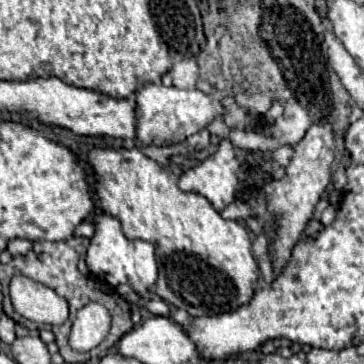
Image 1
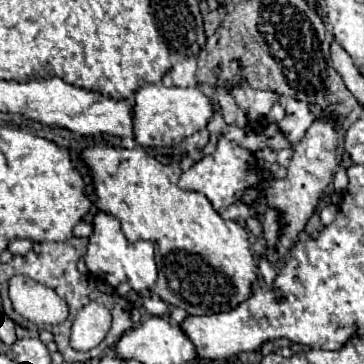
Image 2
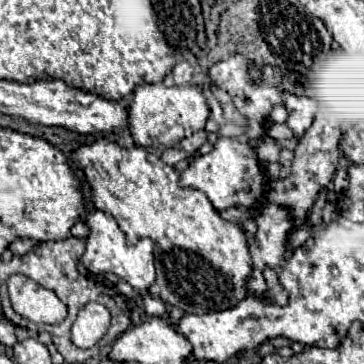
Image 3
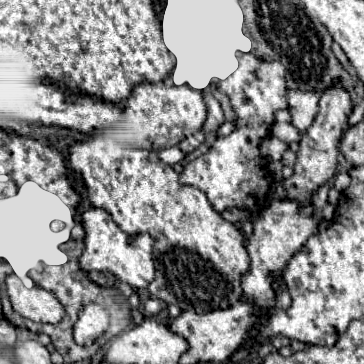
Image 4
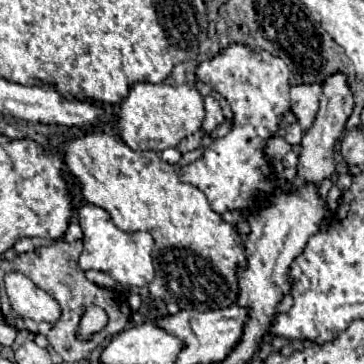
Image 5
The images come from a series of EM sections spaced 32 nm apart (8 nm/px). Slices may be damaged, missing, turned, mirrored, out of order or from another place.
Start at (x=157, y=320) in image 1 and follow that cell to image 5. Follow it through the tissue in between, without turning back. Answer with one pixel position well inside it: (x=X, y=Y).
(x=144, y=350)

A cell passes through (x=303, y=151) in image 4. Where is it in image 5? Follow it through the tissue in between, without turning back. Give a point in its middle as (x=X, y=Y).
(x=317, y=158)

